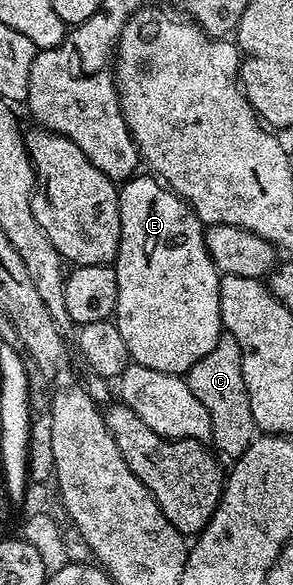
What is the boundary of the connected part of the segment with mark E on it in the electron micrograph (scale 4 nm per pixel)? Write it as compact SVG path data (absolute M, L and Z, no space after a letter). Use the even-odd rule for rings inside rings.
M141 176L124 182L117 194L121 242L115 262L119 283L115 320L127 343L129 356L136 364L155 371L185 375L221 338L219 287L222 274L216 271L206 226L197 218L189 202L158 178Z

